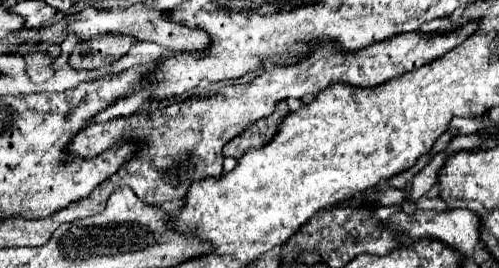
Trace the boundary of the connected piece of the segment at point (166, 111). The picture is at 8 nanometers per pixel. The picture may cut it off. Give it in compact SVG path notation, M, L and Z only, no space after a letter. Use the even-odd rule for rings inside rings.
M471 19L453 31L431 33L431 37L425 37L427 33L421 31L415 31L415 35L401 33L359 51L345 51L337 49L331 43L319 43L313 47L313 51L307 53L307 57L299 57L297 63L275 65L271 73L265 69L265 73L257 75L249 83L229 85L225 95L191 97L171 103L157 113L133 113L129 117L117 117L105 123L91 123L81 129L81 133L77 133L77 137L71 141L71 153L79 157L95 157L101 151L113 147L113 143L117 143L119 139L137 139L143 143L143 149L129 163L125 163L117 175L101 183L87 199L83 199L83 217L101 213L105 209L107 197L119 187L131 187L137 197L147 205L183 199L193 179L201 179L205 175L219 177L223 173L223 145L243 133L255 121L273 113L273 105L277 101L283 101L287 97L301 99L301 95L317 93L319 87L327 87L333 81L359 87L385 83L409 69L415 69L445 55L449 49L465 41L465 37L461 37L463 29L469 37L477 27L479 21Z

